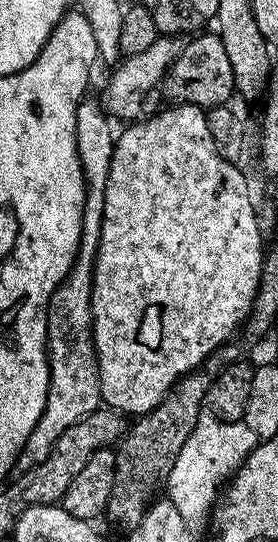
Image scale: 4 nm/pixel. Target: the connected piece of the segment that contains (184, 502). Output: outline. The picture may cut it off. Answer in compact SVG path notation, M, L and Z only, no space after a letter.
M201 415L199 422L195 422L195 430L191 430L191 438L183 442L183 450L179 450L179 458L167 474L167 498L173 503L175 510L179 510L185 524L196 526L210 519L223 485L255 451L258 443L255 430L251 430L242 421Z

